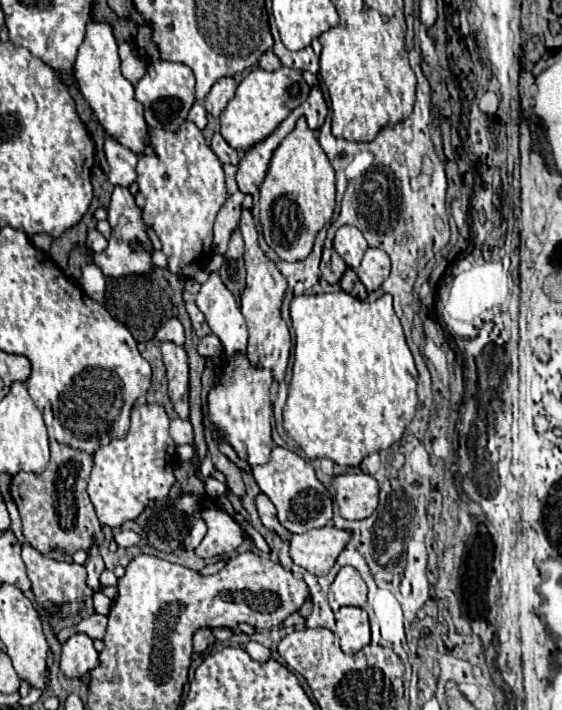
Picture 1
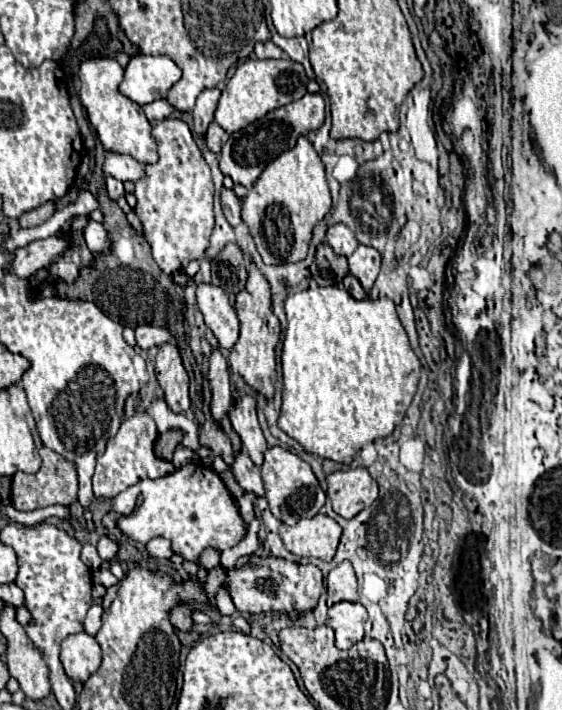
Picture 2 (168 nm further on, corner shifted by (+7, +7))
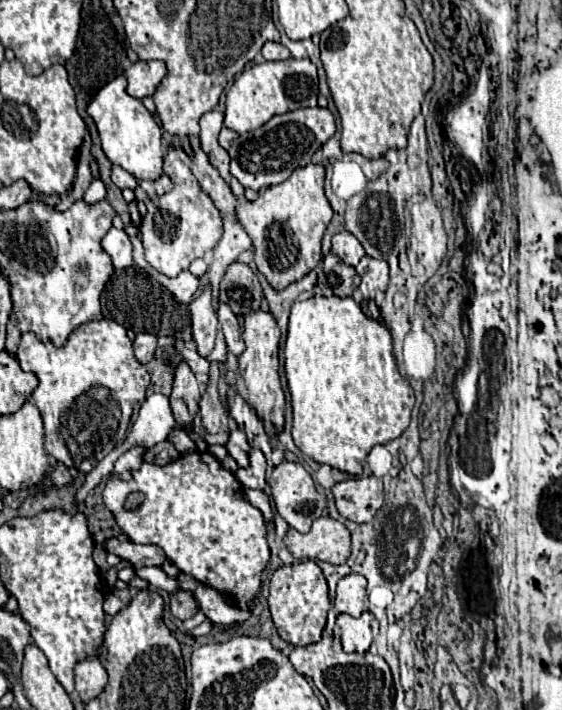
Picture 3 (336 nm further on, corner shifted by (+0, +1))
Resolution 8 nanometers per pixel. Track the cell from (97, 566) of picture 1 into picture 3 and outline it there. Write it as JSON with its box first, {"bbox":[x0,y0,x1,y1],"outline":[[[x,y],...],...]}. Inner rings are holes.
{"bbox":[17,320,149,474],"outline":[[[93,320],[75,328],[65,346],[57,348],[51,342],[41,342],[33,332],[21,336],[17,348],[17,360],[25,372],[35,372],[39,386],[33,390],[31,400],[41,412],[45,424],[45,450],[67,468],[89,474],[97,462],[101,462],[117,444],[125,440],[125,432],[131,420],[135,404],[145,400],[149,388],[149,372],[133,354],[133,342],[127,338],[123,326],[113,320]]]}

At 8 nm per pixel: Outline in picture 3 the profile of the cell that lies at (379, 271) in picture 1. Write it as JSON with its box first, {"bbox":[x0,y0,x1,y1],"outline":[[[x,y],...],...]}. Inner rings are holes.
{"bbox":[357,256,389,300],"outline":[[[363,256],[361,262],[357,264],[357,274],[361,278],[359,290],[363,298],[371,300],[375,298],[377,292],[387,290],[387,280],[389,280],[389,266],[383,260],[375,260],[371,256]]]}

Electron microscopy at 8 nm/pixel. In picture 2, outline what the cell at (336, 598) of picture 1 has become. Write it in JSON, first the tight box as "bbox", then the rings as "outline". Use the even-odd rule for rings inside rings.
{"bbox":[326,562,358,608],"outline":[[[350,562],[338,564],[326,578],[328,608],[336,602],[358,602],[358,586],[356,586],[356,574]]]}

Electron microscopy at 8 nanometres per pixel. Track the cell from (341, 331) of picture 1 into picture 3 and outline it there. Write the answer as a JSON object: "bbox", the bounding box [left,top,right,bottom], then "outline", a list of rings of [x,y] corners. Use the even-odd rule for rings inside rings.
{"bbox":[285,296,415,476],"outline":[[[313,296],[293,304],[285,374],[293,406],[293,442],[319,464],[361,476],[371,448],[399,438],[411,422],[415,390],[397,370],[391,332],[379,320],[367,318],[353,298]]]}

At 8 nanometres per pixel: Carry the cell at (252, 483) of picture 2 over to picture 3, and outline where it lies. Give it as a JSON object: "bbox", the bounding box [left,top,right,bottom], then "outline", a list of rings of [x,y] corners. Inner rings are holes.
{"bbox":[225,428,249,468],"outline":[[[233,428],[229,442],[225,446],[229,450],[229,454],[235,458],[235,462],[239,464],[239,468],[247,468],[249,466],[249,444],[245,438],[245,432],[241,428]]]}

